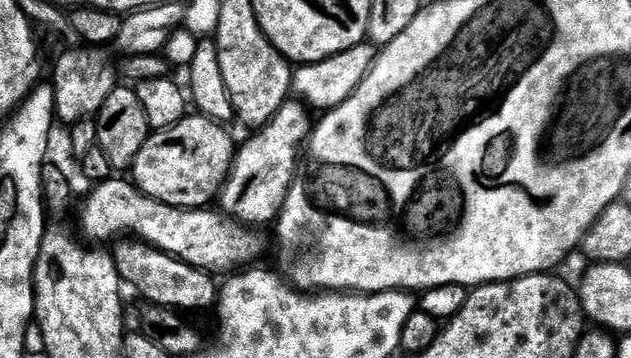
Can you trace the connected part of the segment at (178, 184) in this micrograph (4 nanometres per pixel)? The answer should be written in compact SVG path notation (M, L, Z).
M187 114L175 126L150 131L131 165L132 183L145 196L172 208L200 208L218 191L229 173L235 142L222 125L200 114Z

